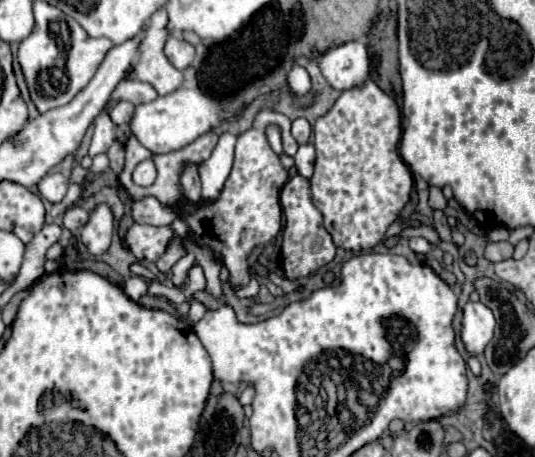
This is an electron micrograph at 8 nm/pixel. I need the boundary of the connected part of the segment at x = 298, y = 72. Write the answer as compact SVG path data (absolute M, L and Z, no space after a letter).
M293 64L291 70L287 72L287 88L291 90L291 94L295 96L305 96L311 90L311 78L307 74L307 70L299 64Z

